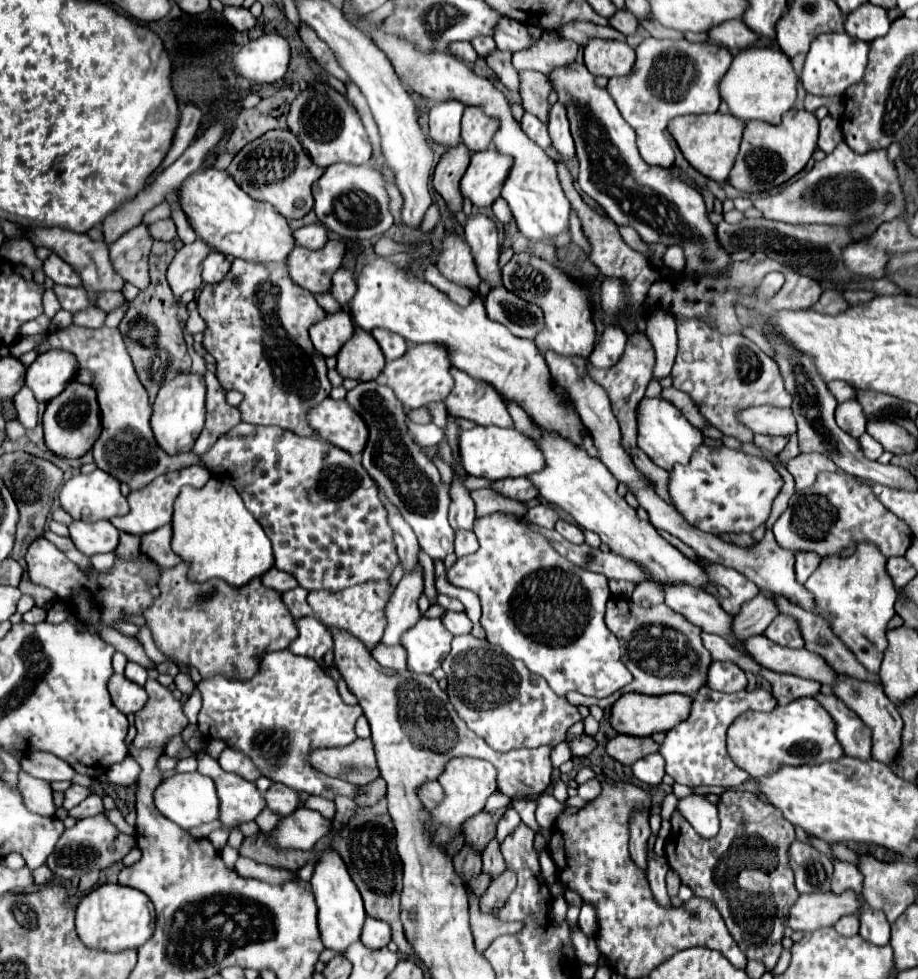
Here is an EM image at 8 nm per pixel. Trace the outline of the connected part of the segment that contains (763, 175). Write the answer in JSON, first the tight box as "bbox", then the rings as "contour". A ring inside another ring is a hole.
{"bbox":[729,110,819,192],"contour":[[[789,110],[781,124],[767,124],[767,122],[747,122],[741,152],[735,160],[735,166],[729,174],[729,184],[741,192],[765,192],[773,186],[779,186],[801,172],[813,152],[817,150],[817,136],[819,136],[819,120],[813,112],[807,110]]]}

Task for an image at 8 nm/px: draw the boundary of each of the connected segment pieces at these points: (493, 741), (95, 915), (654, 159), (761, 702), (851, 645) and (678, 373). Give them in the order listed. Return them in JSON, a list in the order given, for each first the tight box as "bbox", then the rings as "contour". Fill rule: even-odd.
[{"bbox":[443,634,583,752],"contour":[[[471,634],[453,638],[451,652],[443,660],[443,670],[449,680],[449,700],[457,708],[461,720],[499,752],[537,748],[543,744],[557,746],[563,742],[567,730],[583,720],[575,706],[557,696],[545,680],[533,676],[525,664],[515,660],[513,666],[513,660],[505,656],[501,648]]]},{"bbox":[75,884,155,952],"contour":[[[103,884],[87,896],[83,896],[83,900],[77,906],[75,926],[85,946],[105,952],[121,952],[145,944],[145,940],[149,940],[149,936],[153,934],[155,918],[151,900],[141,890],[121,884]]]},{"bbox":[607,38,733,168],"contour":[[[647,38],[639,44],[637,48],[637,60],[629,76],[615,76],[609,78],[607,90],[611,92],[621,116],[627,116],[627,124],[637,132],[637,148],[641,158],[651,164],[651,166],[663,166],[669,168],[673,166],[675,154],[671,146],[671,138],[667,132],[667,124],[675,116],[683,114],[705,114],[705,112],[717,112],[721,104],[721,94],[719,94],[719,82],[725,76],[727,68],[731,66],[733,56],[729,54],[727,48],[721,46],[709,46],[709,44],[691,44],[687,40],[657,40],[657,38]]]},{"bbox":[659,688,777,788],"contour":[[[701,688],[697,696],[693,698],[693,710],[687,720],[677,724],[673,730],[667,732],[659,754],[667,762],[667,774],[677,782],[685,786],[723,786],[723,788],[737,788],[745,780],[749,780],[749,774],[741,770],[737,764],[733,764],[731,756],[725,748],[725,732],[729,724],[745,710],[761,710],[771,712],[777,706],[777,700],[773,694],[765,688],[755,690],[741,690],[741,692],[717,692],[711,688]]]},{"bbox":[805,544,899,674],"contour":[[[861,544],[857,554],[845,560],[841,560],[841,556],[823,560],[817,572],[805,582],[805,588],[813,594],[815,610],[871,674],[879,674],[887,650],[887,624],[897,614],[895,602],[899,594],[885,576],[885,562],[885,556],[881,556],[873,544]]]},{"bbox":[671,318,793,442],"contour":[[[693,318],[693,320],[685,320],[685,324],[677,324],[677,336],[679,336],[679,352],[671,370],[673,386],[677,390],[691,394],[695,404],[701,408],[701,414],[705,416],[705,420],[709,420],[723,434],[735,436],[739,442],[751,442],[749,428],[745,428],[743,424],[737,424],[737,418],[733,416],[737,408],[749,408],[749,406],[759,406],[759,404],[777,404],[777,408],[791,406],[793,396],[783,386],[779,366],[773,364],[773,360],[749,338],[741,334],[721,334],[701,318]]]}]

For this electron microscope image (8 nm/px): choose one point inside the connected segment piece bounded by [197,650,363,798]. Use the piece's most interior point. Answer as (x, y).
(290, 706)

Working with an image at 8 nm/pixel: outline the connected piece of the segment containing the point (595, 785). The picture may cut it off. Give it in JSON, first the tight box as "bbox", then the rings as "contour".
{"bbox":[577,778,601,802],"contour":[[[597,778],[587,780],[585,784],[581,784],[581,786],[577,788],[577,796],[579,796],[583,802],[591,802],[591,800],[597,796],[597,792],[601,792],[601,784],[599,784]]]}

